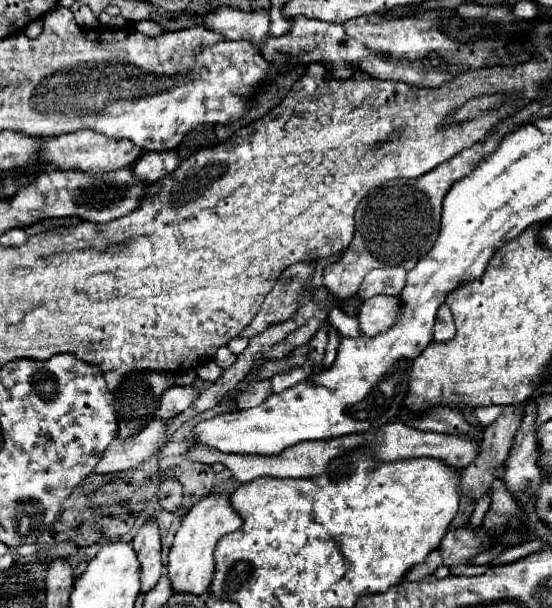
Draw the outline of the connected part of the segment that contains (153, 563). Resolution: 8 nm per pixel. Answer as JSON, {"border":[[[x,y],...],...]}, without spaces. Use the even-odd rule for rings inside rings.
{"border":[[[148,519],[132,539],[132,545],[142,561],[142,591],[150,591],[160,575],[164,573],[162,565],[162,543],[160,543],[160,529],[156,519]]]}

